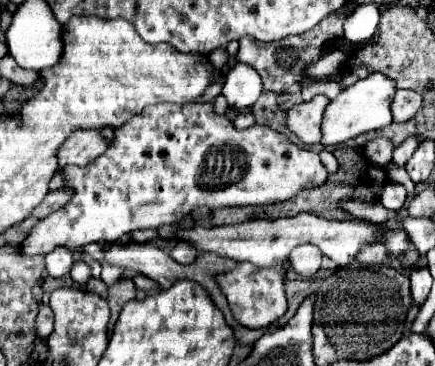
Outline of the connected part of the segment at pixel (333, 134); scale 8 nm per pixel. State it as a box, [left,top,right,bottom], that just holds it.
[323,73,395,145]

